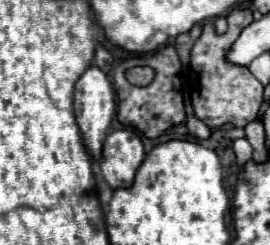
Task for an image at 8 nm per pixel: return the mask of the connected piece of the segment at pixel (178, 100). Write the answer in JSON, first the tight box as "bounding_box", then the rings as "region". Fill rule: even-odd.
{"bounding_box":[113,44,185,138],"region":[[[167,44],[165,48],[161,48],[157,52],[151,52],[151,54],[145,54],[145,56],[135,56],[135,58],[121,60],[121,64],[113,68],[113,86],[115,86],[115,92],[117,92],[117,118],[119,118],[119,122],[123,126],[135,130],[135,132],[141,132],[147,138],[159,138],[171,126],[181,124],[185,120],[185,108],[183,108],[181,92],[175,86],[175,84],[181,84],[179,72],[181,72],[181,60],[179,60],[173,44]],[[135,64],[151,66],[151,68],[157,70],[157,76],[149,86],[137,88],[137,86],[131,86],[125,80],[125,70],[135,66]]]}

